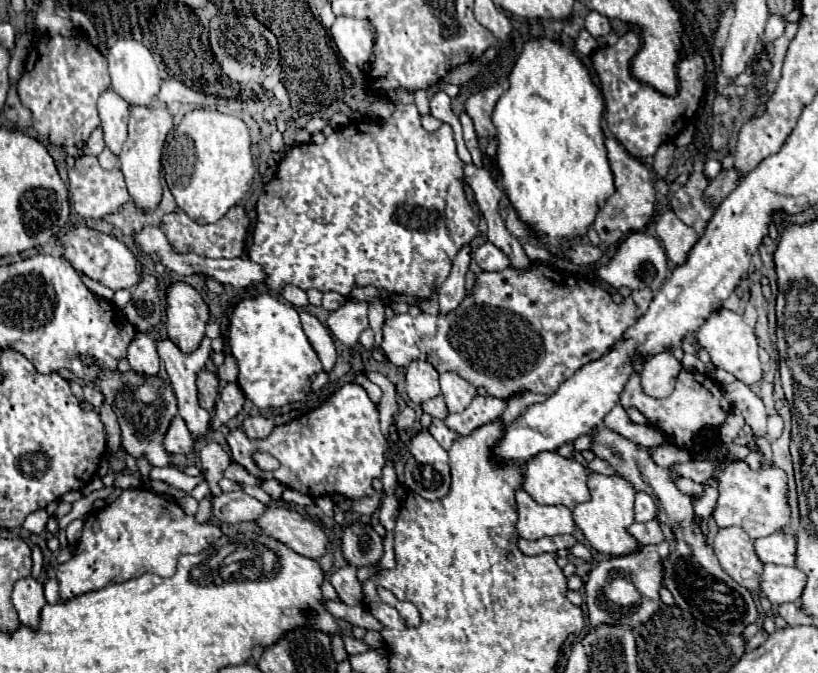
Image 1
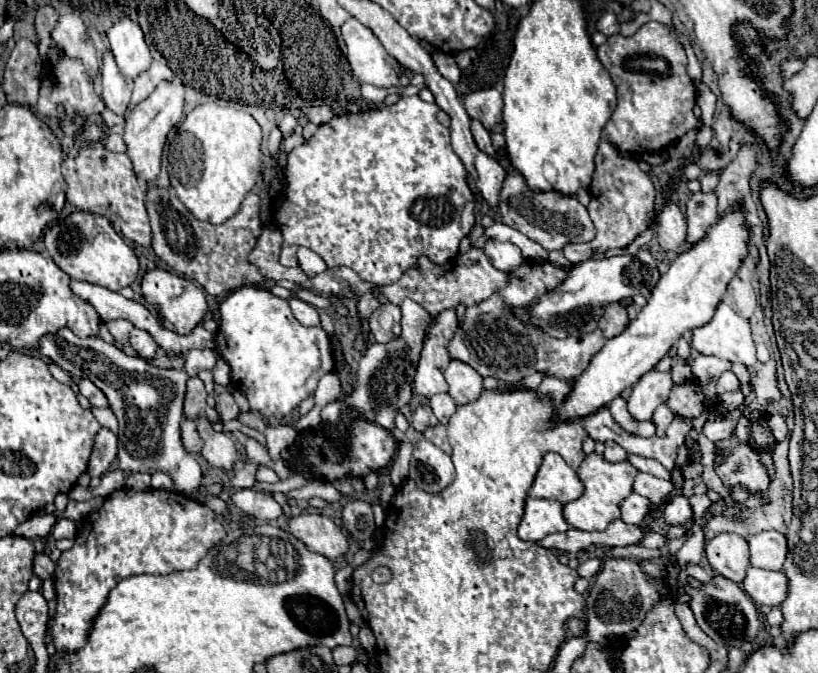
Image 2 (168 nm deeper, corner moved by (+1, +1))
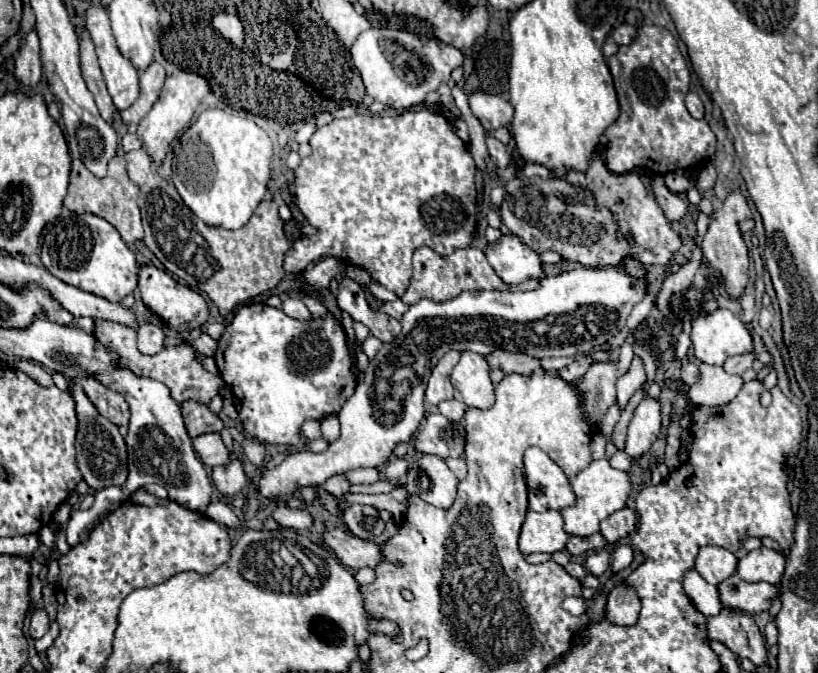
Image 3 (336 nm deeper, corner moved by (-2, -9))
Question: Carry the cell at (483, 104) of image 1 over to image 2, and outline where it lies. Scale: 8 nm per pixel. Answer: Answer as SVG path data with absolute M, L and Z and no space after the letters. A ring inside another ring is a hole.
M495 87L469 93L465 97L465 109L473 119L479 119L489 131L493 131L503 121L503 97Z

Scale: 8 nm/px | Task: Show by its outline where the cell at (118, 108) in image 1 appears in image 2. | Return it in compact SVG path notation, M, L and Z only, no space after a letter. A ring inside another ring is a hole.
M109 49L103 53L103 65L101 65L101 75L103 75L103 99L105 105L123 115L127 111L127 105L131 101L131 85L125 81L121 69L115 63L115 57Z

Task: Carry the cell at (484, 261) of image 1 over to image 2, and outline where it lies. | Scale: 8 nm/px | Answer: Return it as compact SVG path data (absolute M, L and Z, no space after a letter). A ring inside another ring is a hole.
M489 239L485 243L485 255L489 257L491 265L499 271L505 271L505 273L511 273L515 271L519 265L525 263L523 255L521 255L521 249L509 241L497 241L497 239Z

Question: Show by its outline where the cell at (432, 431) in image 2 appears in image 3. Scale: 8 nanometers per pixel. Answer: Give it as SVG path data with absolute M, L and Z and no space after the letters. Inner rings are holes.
M446 457L444 463L450 467L450 471L458 477L458 479L464 479L466 477L466 463L464 459L454 459L454 457Z

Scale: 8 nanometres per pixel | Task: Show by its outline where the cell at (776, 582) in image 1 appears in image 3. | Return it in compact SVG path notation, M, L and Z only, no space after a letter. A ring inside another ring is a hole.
M738 575L728 577L718 585L722 607L746 611L750 615L768 611L772 601L780 595L780 589L772 583L744 583Z

